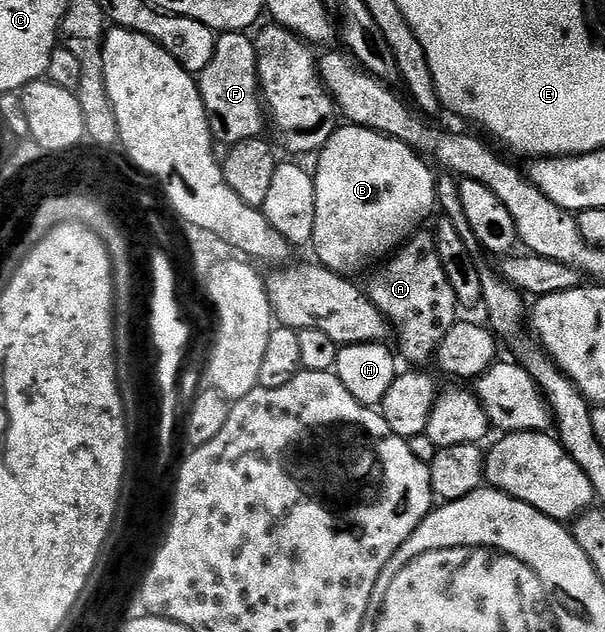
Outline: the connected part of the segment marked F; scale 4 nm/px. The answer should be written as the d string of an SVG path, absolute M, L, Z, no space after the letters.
M239 31L217 34L214 57L210 65L200 72L198 86L213 140L231 145L261 138L263 131L260 130L266 127L266 108L262 102L256 68L256 45L247 34Z

